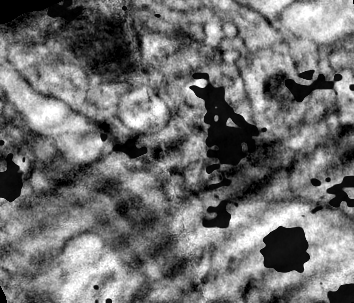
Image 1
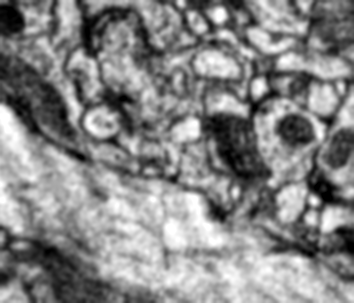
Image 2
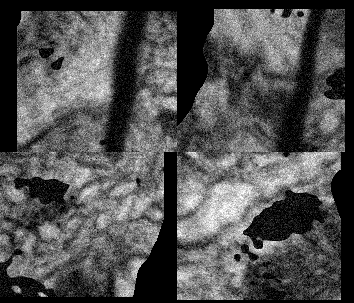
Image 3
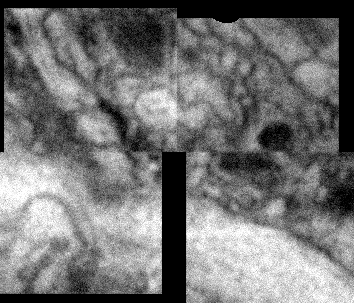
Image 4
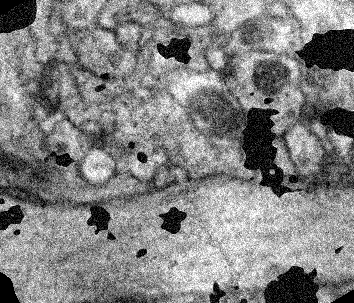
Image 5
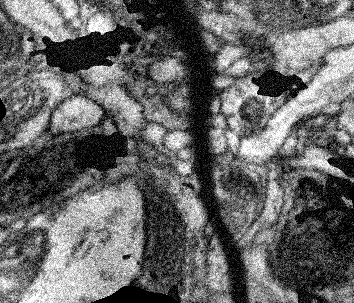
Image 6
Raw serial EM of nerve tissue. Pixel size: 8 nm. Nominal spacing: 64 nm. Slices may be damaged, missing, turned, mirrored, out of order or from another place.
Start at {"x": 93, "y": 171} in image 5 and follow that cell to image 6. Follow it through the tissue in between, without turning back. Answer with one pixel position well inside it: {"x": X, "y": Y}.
{"x": 76, "y": 112}

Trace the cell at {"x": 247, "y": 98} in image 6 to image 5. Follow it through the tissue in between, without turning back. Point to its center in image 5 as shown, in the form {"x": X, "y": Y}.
{"x": 268, "y": 87}

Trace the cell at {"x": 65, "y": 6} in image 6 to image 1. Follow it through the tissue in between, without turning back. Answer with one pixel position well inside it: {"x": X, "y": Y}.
{"x": 22, "y": 58}

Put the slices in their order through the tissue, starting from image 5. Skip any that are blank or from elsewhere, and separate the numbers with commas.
5, 2, 4, 1, 3, 6

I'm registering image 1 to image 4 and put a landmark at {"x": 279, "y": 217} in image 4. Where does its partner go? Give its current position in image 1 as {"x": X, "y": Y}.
{"x": 285, "y": 189}

